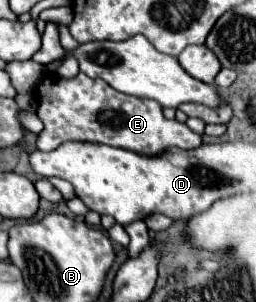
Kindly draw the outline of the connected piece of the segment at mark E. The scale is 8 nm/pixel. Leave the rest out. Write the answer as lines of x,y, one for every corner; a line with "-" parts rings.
85,73
71,79
45,77
37,89
37,95
37,115
45,125
37,135
37,147
41,151
53,151
65,141
97,141
143,155
159,155
167,147
195,149
203,143
201,135
193,133
185,123
167,119
157,101
123,95
111,89
111,85
103,79
91,79

